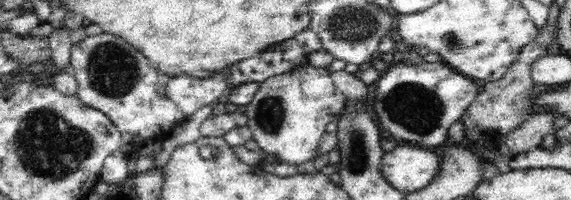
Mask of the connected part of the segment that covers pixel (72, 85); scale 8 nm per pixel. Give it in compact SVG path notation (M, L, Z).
M102 32L98 36L87 36L85 40L77 45L71 45L71 59L69 71L59 71L53 77L52 86L59 93L75 96L81 100L85 106L91 106L105 113L116 125L122 134L122 142L117 151L108 155L101 169L99 179L106 183L119 183L128 175L127 161L136 156L140 147L147 139L165 140L177 123L185 121L186 115L166 96L166 87L170 77L160 73L157 68L151 68L151 62L133 45L128 44L123 38L111 36Z

